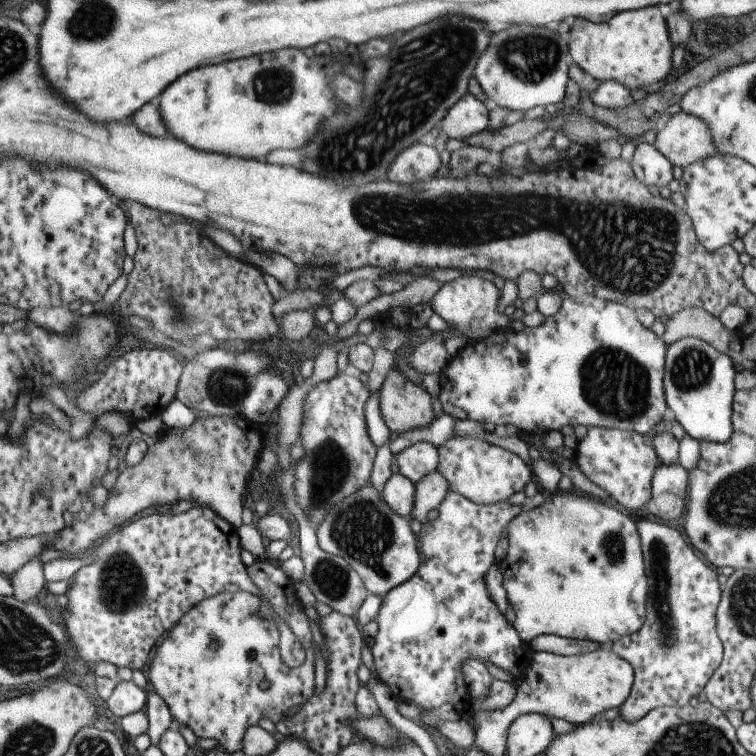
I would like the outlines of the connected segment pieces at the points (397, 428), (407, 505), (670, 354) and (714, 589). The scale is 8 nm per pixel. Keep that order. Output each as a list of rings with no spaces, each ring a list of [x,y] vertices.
[[[397,369],[387,372],[378,406],[392,435],[425,427],[434,420],[431,394]]]
[[[402,473],[391,474],[381,492],[382,500],[398,516],[409,519],[414,508],[414,486],[415,483]]]
[[[684,337],[666,348],[663,378],[667,408],[674,412],[685,434],[706,442],[729,442],[732,438],[732,406],[736,394],[736,365],[730,357],[698,337]]]
[[[638,515],[635,525],[649,583],[646,616],[638,632],[609,645],[634,671],[630,694],[618,708],[618,718],[626,722],[636,722],[655,708],[686,706],[690,698],[705,690],[723,659],[723,644],[716,628],[716,611],[722,594],[718,574],[672,525]]]

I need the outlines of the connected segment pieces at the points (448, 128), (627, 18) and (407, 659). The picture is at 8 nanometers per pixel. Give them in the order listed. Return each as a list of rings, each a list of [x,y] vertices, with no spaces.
[[[467,92],[445,113],[439,128],[449,138],[470,138],[488,127],[488,118],[486,104]]]
[[[658,6],[620,12],[606,24],[578,18],[570,22],[569,34],[567,45],[572,64],[580,66],[600,83],[613,80],[631,91],[664,80],[672,70],[674,44]]]
[[[449,491],[448,494],[446,494],[446,498],[442,501],[442,504],[437,508],[438,517],[433,521],[427,520],[425,523],[416,526],[416,535],[419,539],[418,544],[423,554],[423,560],[420,562],[416,574],[414,574],[410,580],[406,580],[406,582],[395,586],[388,594],[384,594],[381,598],[382,604],[378,616],[376,616],[375,619],[376,624],[378,624],[378,632],[369,642],[376,670],[379,672],[381,680],[389,686],[390,696],[394,701],[400,703],[410,700],[410,702],[413,701],[431,710],[437,710],[442,705],[450,705],[463,717],[468,715],[471,709],[474,710],[474,698],[471,697],[469,689],[465,684],[464,674],[462,674],[462,662],[464,662],[464,660],[468,660],[468,658],[478,658],[478,660],[489,662],[502,670],[520,670],[520,672],[522,672],[524,668],[527,668],[531,656],[530,644],[525,643],[520,636],[518,636],[516,629],[508,623],[506,616],[496,607],[496,604],[494,604],[494,601],[491,600],[488,594],[485,582],[487,572],[495,563],[496,546],[498,546],[498,542],[500,542],[504,526],[508,525],[515,516],[518,516],[523,511],[521,505],[512,505],[509,501],[510,500],[507,499],[502,500],[502,502],[496,502],[496,504],[476,504],[457,492]]]

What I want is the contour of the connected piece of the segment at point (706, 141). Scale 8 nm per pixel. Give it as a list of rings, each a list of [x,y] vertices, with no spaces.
[[[684,111],[672,115],[666,126],[657,132],[653,145],[673,166],[681,168],[720,154],[718,144],[714,146],[712,142],[708,124]]]

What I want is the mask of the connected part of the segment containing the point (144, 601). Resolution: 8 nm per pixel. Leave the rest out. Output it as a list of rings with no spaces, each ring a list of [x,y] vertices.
[[[196,505],[179,514],[152,513],[122,526],[88,552],[92,563],[82,566],[73,575],[72,586],[65,594],[68,608],[61,609],[61,613],[73,654],[89,664],[106,661],[117,667],[142,671],[156,642],[196,604],[220,592],[252,592],[255,589],[240,558],[240,550],[238,529],[208,506]]]

